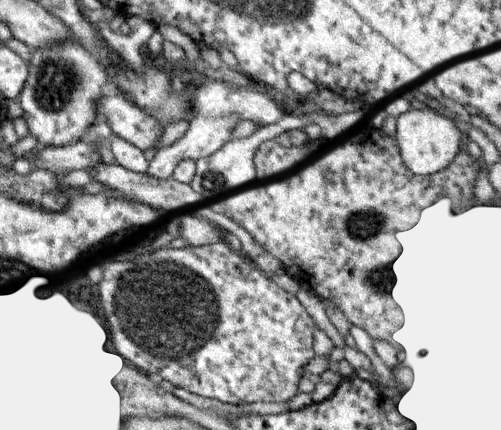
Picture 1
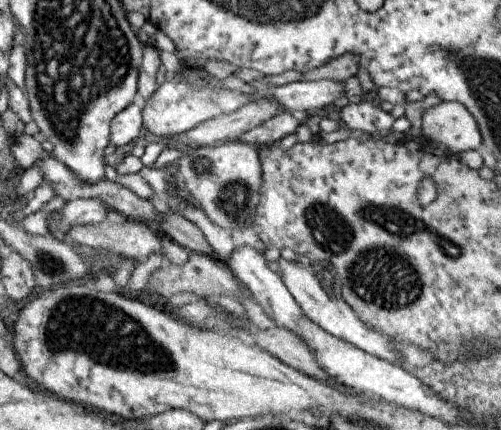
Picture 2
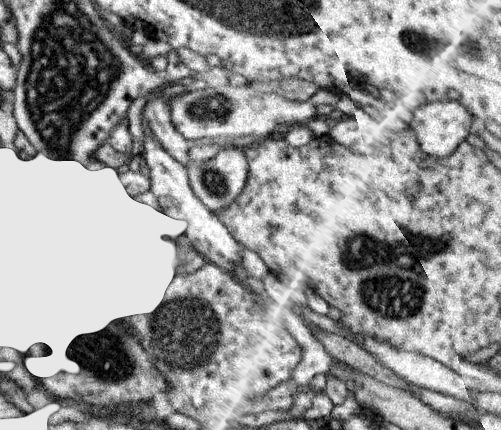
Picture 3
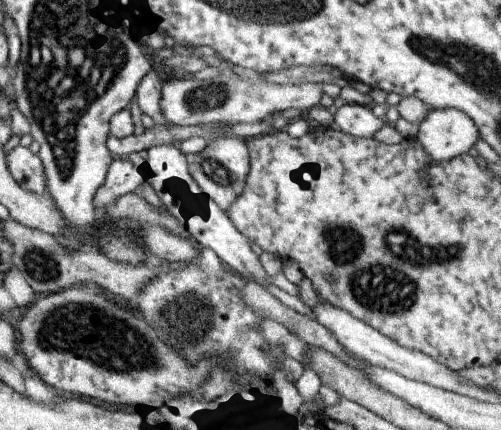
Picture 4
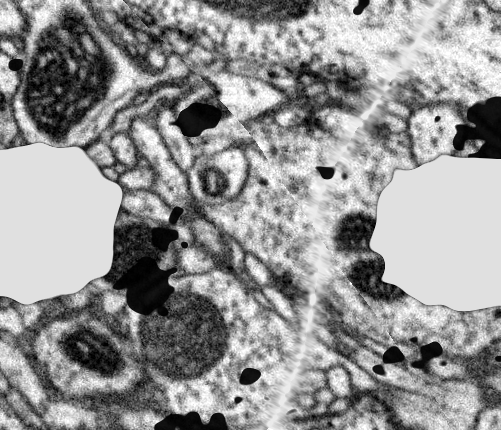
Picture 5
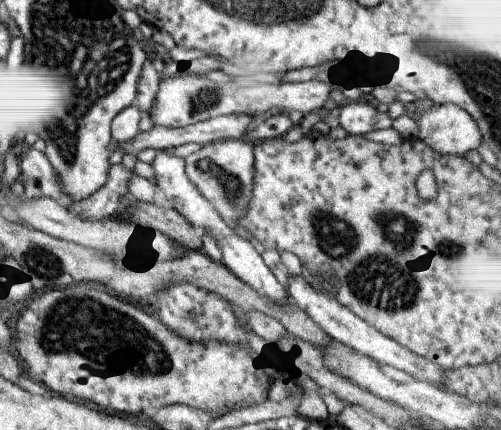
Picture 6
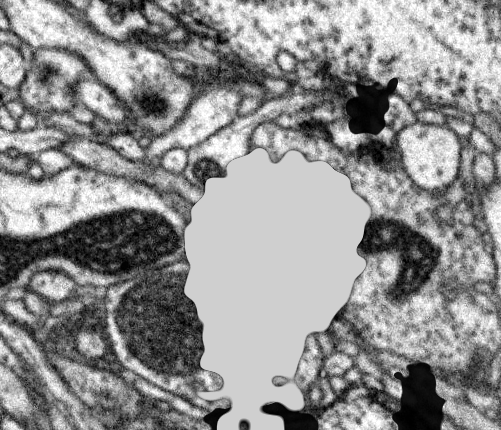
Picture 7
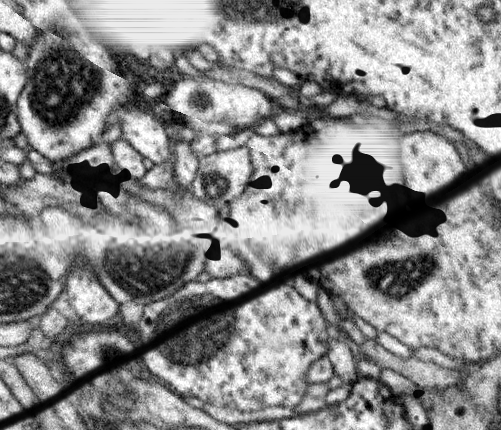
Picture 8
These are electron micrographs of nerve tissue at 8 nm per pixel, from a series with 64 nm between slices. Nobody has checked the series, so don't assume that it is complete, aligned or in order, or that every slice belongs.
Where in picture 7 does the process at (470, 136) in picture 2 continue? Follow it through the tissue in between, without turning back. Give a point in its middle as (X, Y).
(431, 154)

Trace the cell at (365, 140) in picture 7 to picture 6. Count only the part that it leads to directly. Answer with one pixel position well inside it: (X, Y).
(358, 119)

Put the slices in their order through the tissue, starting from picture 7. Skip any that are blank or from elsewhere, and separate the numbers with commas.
7, 1, 8, 5, 3, 4, 6, 2

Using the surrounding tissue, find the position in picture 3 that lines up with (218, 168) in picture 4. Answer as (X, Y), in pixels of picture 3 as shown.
(220, 181)

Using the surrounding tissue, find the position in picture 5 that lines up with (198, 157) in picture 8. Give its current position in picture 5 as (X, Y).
(194, 153)

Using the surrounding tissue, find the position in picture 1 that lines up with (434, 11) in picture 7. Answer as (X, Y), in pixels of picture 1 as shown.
(440, 24)

